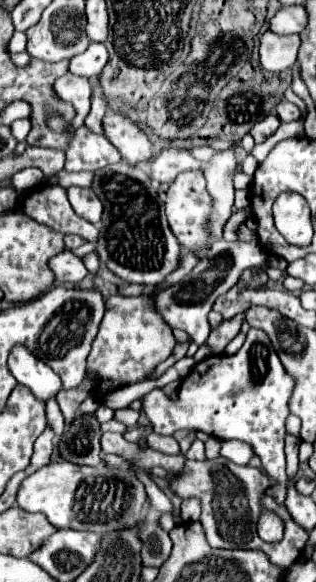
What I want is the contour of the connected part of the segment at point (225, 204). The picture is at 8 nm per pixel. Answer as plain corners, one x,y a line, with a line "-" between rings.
225,150
217,154
207,166
205,166
205,178
207,178
207,190
213,196
213,222
211,222
211,234
213,240
221,238
221,230
225,226
225,218
229,218
233,208
233,174
235,174
235,156
233,150

